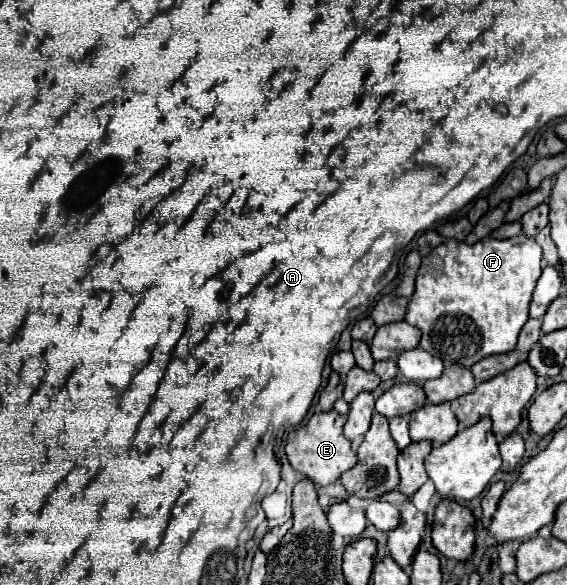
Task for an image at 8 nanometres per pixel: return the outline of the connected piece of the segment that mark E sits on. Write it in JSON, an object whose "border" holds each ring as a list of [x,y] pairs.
{"border":[[[330,410],[330,412],[314,414],[308,420],[308,424],[292,430],[286,438],[286,448],[284,448],[286,458],[292,464],[292,468],[320,486],[328,486],[336,482],[342,476],[342,472],[350,470],[358,462],[356,452],[350,446],[350,440],[342,436],[344,424],[346,424],[346,416],[338,414],[336,410]]]}

